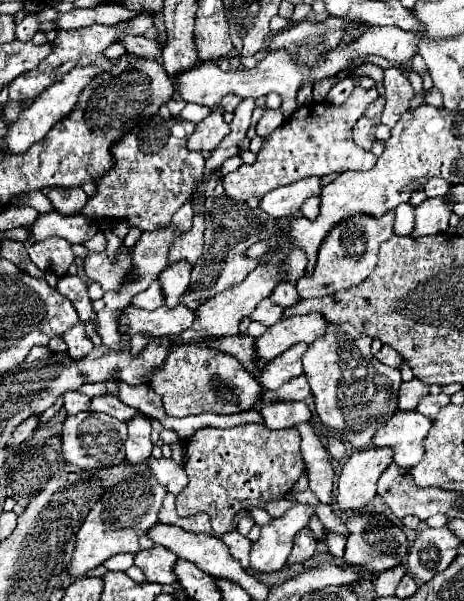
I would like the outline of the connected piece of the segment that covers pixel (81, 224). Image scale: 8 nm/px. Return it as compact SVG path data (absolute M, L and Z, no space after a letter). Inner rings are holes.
M55 210L49 214L41 214L31 224L33 242L51 238L51 236L59 236L59 238L69 240L71 244L83 244L83 242L91 240L95 234L97 234L97 226L93 222L87 222L85 218L77 220L77 216L63 216Z

